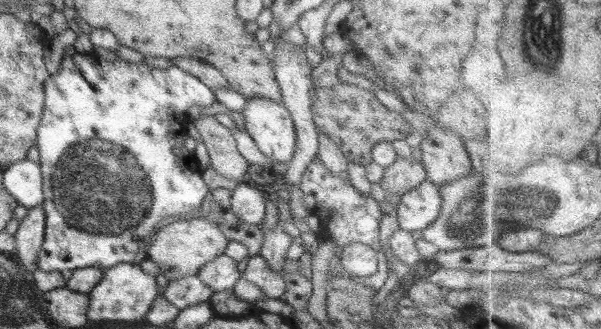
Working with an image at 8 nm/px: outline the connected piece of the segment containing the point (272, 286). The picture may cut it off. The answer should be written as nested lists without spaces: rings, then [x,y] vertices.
[[[262,256],[249,257],[242,276],[256,284],[267,298],[279,299],[286,292],[282,273],[276,273]]]

